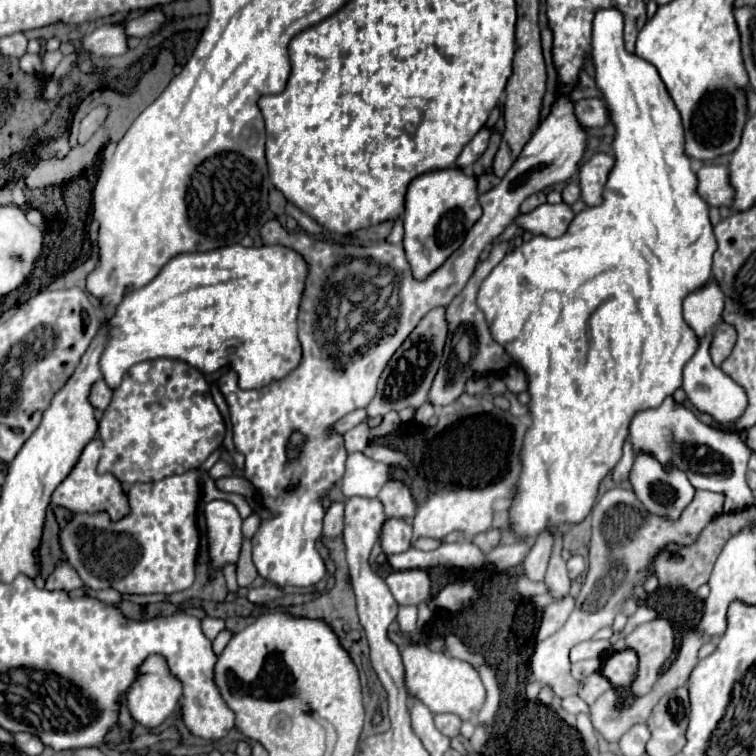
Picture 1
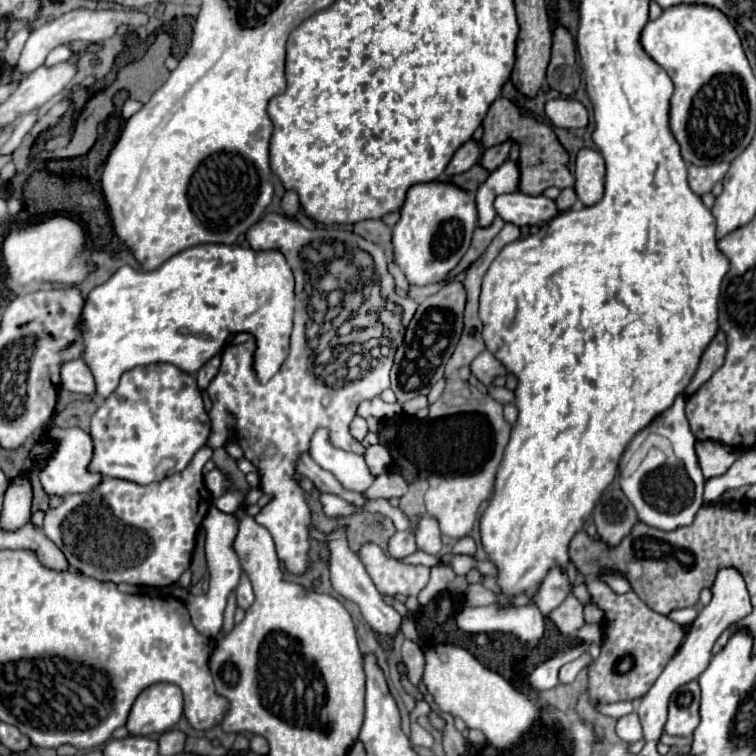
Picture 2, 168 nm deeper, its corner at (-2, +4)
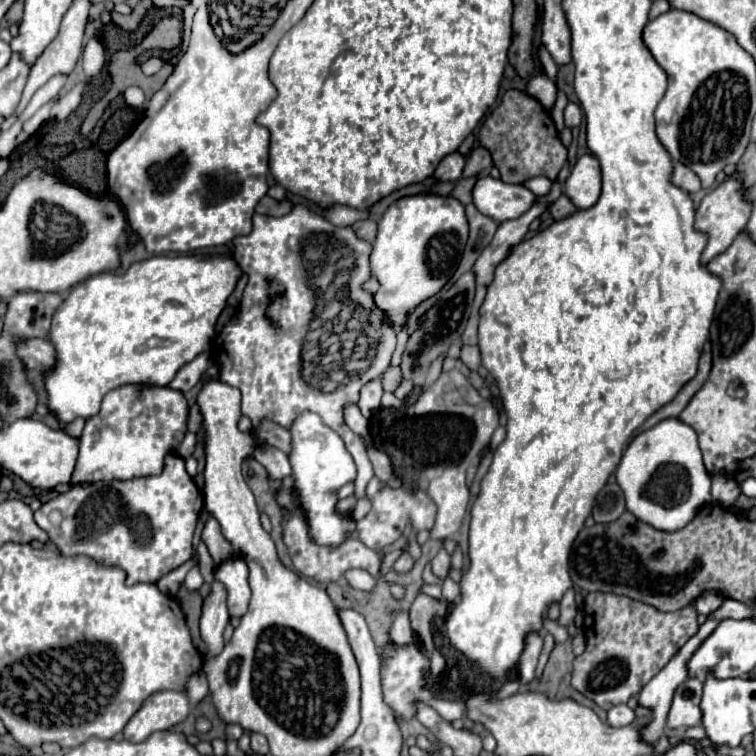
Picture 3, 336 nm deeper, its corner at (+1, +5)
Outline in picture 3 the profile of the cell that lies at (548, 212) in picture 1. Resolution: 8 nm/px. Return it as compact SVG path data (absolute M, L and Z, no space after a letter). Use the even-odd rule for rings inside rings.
M479 176L473 186L473 202L481 214L495 222L503 222L527 212L535 202L535 194L521 184L507 184L491 176Z

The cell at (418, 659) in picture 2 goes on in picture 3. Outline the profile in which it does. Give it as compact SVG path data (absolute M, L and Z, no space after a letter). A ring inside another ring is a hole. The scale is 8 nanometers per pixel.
M399 612L399 614L393 614L393 624L391 624L391 638L397 642L397 644L407 644L411 642L413 638L413 630L409 626L409 614L407 612Z

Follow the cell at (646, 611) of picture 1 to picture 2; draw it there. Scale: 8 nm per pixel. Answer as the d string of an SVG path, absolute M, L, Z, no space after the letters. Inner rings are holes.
M690 607L690 609L674 609L666 617L670 617L672 621L676 621L680 625L686 625L686 623L692 623L696 619L696 615L698 615L698 609Z

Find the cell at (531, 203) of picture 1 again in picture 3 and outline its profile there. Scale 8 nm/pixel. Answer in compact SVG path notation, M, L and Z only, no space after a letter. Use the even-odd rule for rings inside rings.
M507 90L503 94L501 104L481 124L479 142L491 152L493 164L501 172L501 180L509 184L521 184L533 176L555 180L567 162L567 148L559 140L551 114L539 100L521 90Z

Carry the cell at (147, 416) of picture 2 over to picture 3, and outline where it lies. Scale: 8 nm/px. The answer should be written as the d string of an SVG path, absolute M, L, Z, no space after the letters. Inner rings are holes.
M121 386L111 390L101 404L101 412L87 420L79 458L69 484L91 484L99 480L131 480L153 476L163 470L165 456L171 454L187 432L187 400L171 388Z

